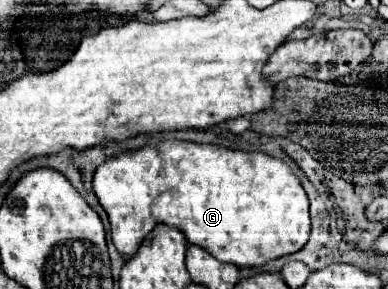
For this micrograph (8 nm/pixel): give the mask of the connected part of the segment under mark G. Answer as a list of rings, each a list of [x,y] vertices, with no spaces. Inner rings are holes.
[[[169,138],[107,158],[107,162],[95,170],[93,190],[109,216],[113,244],[127,258],[137,252],[139,242],[143,242],[159,222],[177,226],[189,244],[203,246],[217,260],[235,266],[263,266],[273,258],[301,250],[309,240],[311,220],[307,192],[283,160],[265,152],[243,152],[217,144]]]

